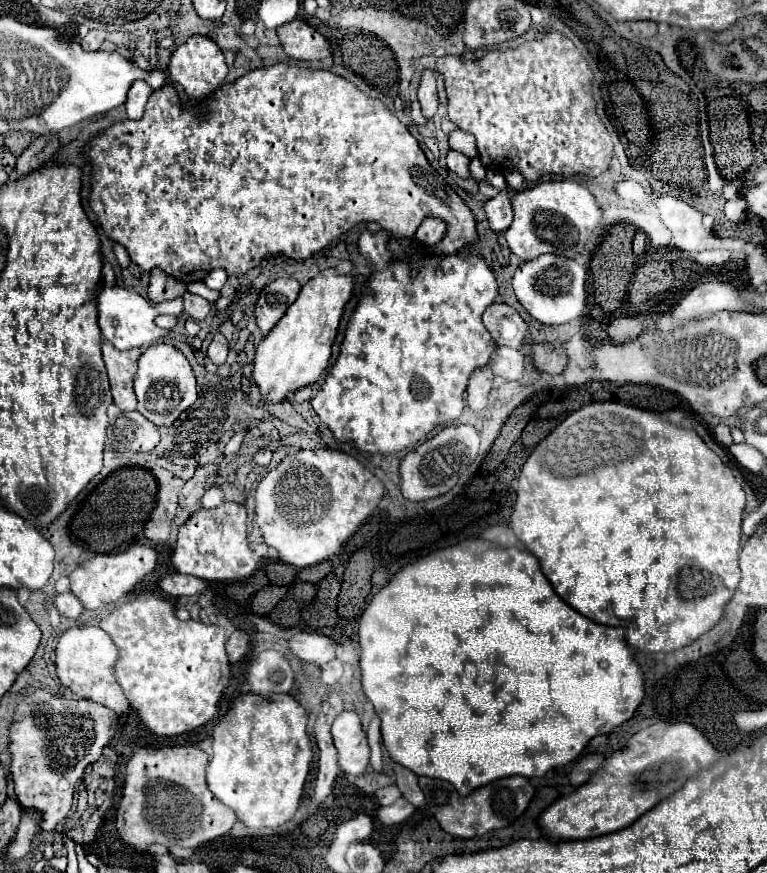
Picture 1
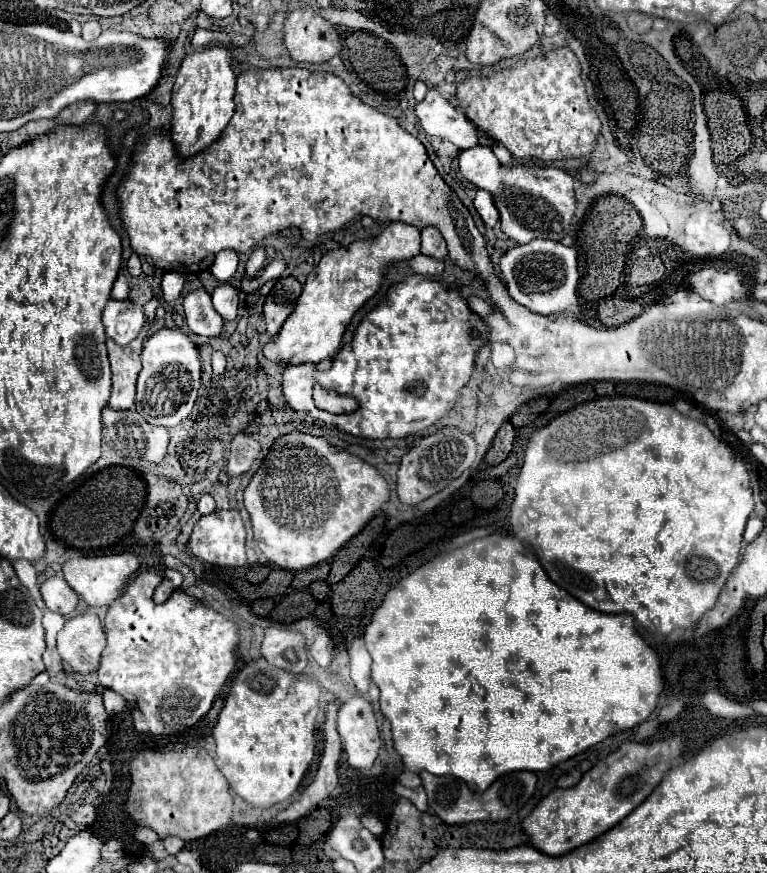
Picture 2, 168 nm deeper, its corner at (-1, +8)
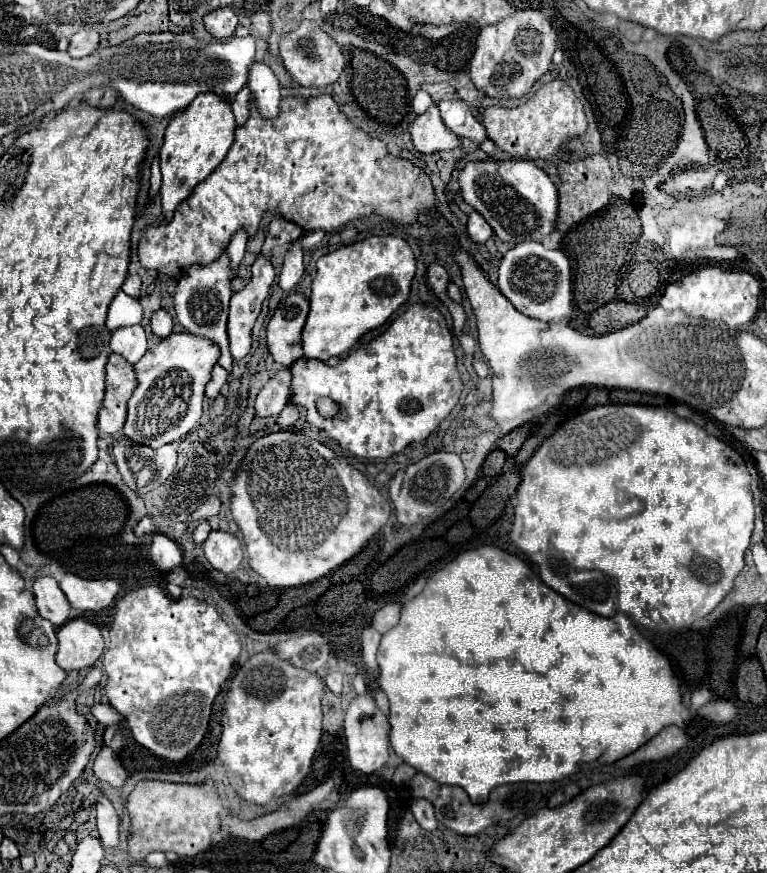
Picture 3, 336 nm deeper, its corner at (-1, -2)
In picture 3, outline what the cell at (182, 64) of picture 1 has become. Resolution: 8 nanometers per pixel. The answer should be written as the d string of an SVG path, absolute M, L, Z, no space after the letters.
M214 92L198 94L186 112L178 112L166 128L164 144L160 148L160 168L162 168L162 214L170 220L176 206L192 192L192 188L206 180L214 168L224 160L226 152L234 142L234 114L232 104L226 100L218 100Z

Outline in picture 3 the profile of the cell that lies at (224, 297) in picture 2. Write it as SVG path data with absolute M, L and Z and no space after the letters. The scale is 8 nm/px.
M258 256L252 264L252 280L250 284L234 292L230 298L230 312L228 312L228 338L230 338L230 352L232 356L244 358L250 352L252 340L250 330L260 314L262 300L266 298L272 282L274 282L274 268L270 258Z

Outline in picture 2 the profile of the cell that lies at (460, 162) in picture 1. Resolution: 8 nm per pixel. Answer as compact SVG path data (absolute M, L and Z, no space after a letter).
M474 146L462 150L458 156L460 172L474 186L488 190L500 212L502 230L518 244L526 244L534 238L562 240L572 230L572 218L576 214L574 178L560 168L538 168L536 164L512 164L502 166L490 146Z

